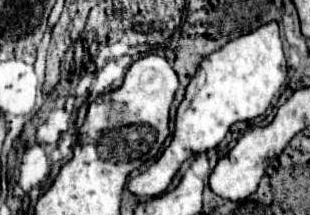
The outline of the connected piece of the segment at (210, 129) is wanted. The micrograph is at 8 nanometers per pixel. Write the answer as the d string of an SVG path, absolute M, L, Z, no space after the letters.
M269 22L249 34L229 40L223 48L205 56L197 66L195 76L187 84L185 98L177 108L171 144L163 150L155 164L129 180L129 192L139 198L155 198L163 194L171 178L191 156L191 152L205 152L209 148L215 148L235 122L261 116L285 82L285 76L287 64L277 22Z

